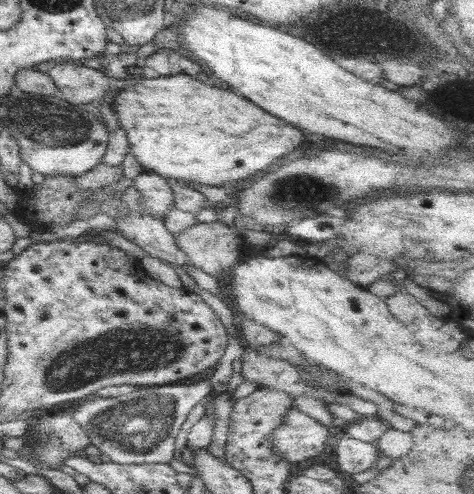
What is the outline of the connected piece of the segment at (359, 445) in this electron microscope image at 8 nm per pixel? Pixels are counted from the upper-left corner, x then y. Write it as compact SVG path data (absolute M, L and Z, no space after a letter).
M343 434L336 437L331 450L333 454L336 453L339 471L350 475L375 468L377 456L381 452L373 443L362 442Z

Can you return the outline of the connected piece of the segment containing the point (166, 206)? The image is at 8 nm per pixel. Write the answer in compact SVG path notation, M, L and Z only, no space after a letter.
M143 172L135 178L135 187L142 193L140 206L147 208L152 216L168 214L175 202L173 190L167 179L152 172Z

